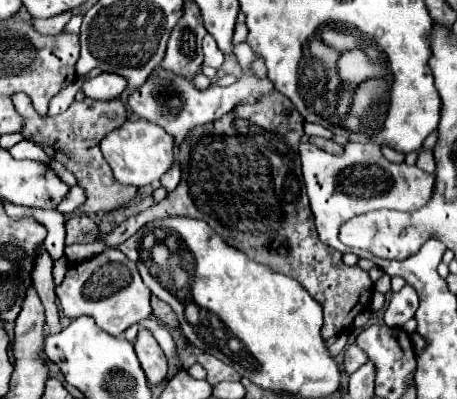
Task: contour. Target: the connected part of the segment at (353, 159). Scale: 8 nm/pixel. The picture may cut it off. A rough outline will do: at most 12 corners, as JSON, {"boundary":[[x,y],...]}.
{"boundary":[[376,143],[300,157],[318,237],[340,253],[346,217],[416,211],[436,175],[390,163]]}

